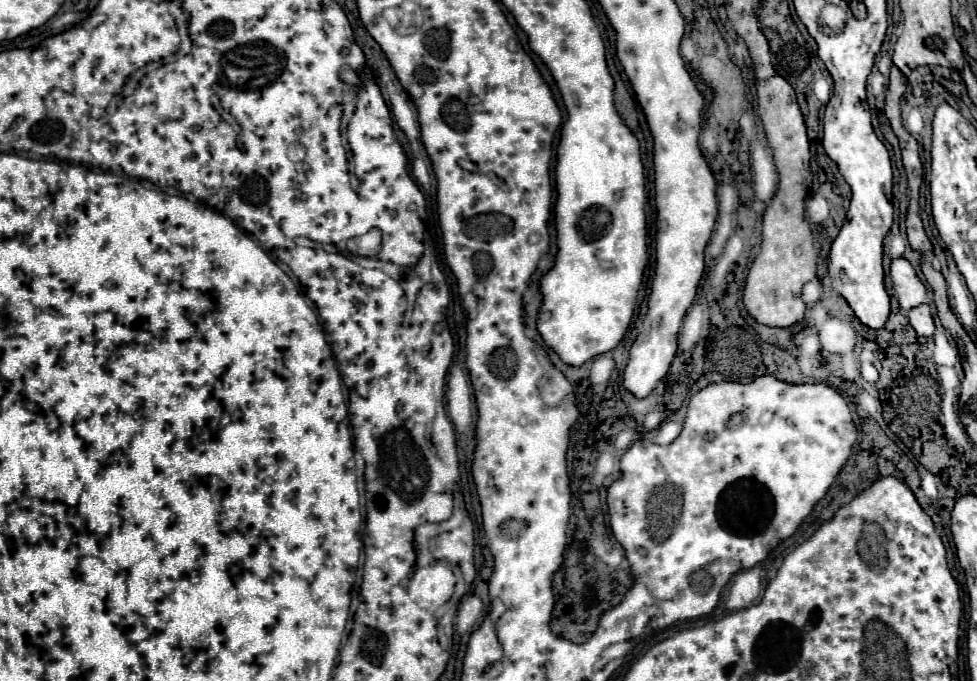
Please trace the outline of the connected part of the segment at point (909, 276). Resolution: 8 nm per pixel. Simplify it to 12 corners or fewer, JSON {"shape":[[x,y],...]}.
{"shape":[[906,258],[890,278],[902,310],[926,302],[926,286]]}

